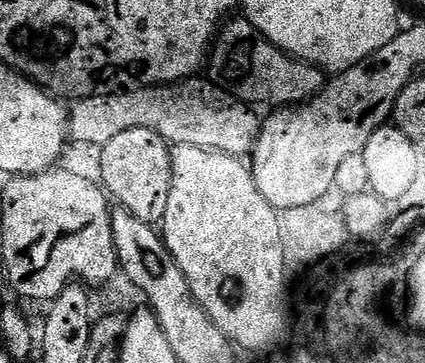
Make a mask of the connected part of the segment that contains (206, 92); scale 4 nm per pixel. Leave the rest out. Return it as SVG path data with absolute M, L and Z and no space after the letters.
M194 77L171 85L144 85L133 87L134 89L122 93L108 93L106 95L97 93L79 98L69 116L69 138L74 143L76 141L101 147L111 138L124 133L126 129L140 128L155 131L172 145L188 144L222 153L247 154L255 143L262 126L259 117L257 119L251 112L253 110L247 104L241 103L239 99L233 98L209 82L205 81L204 83L198 80L199 78Z

